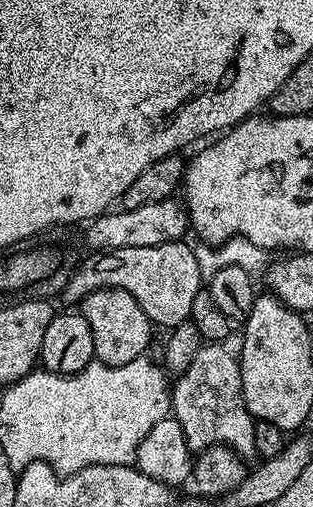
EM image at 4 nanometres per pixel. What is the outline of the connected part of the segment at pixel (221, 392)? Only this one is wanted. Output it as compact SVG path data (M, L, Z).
M221 342L206 343L197 351L195 358L191 358L191 366L187 366L187 370L176 377L177 385L174 383L171 388L171 416L179 422L186 436L186 445L194 453L216 444L226 444L238 456L249 458L254 455L255 421L241 397L241 365L238 357L234 353L232 356L225 347Z

